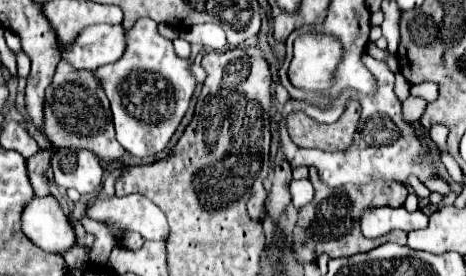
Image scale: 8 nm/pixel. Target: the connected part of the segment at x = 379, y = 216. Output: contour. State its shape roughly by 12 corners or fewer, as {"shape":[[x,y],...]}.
{"shape":[[379,207],[361,219],[365,237],[427,227],[421,209]]}

